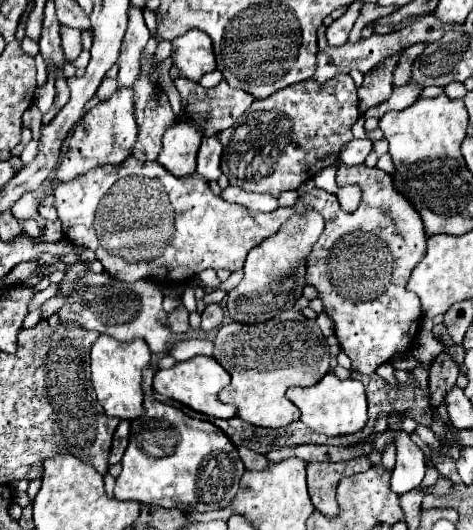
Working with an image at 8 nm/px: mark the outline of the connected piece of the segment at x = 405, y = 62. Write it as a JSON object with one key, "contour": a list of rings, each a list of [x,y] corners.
{"contour":[[[416,43],[416,45],[410,45],[402,57],[400,57],[400,63],[398,63],[398,69],[394,71],[394,85],[400,87],[400,85],[406,85],[410,79],[412,79],[412,65],[414,61],[418,59],[418,55],[422,55],[422,51],[426,49],[426,43]]]}

